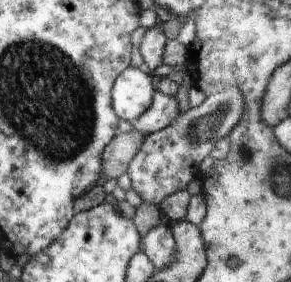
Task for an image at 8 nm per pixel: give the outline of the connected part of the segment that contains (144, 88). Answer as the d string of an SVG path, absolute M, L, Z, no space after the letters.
M128 67L113 86L113 107L120 119L134 123L155 100L155 79L144 68Z

